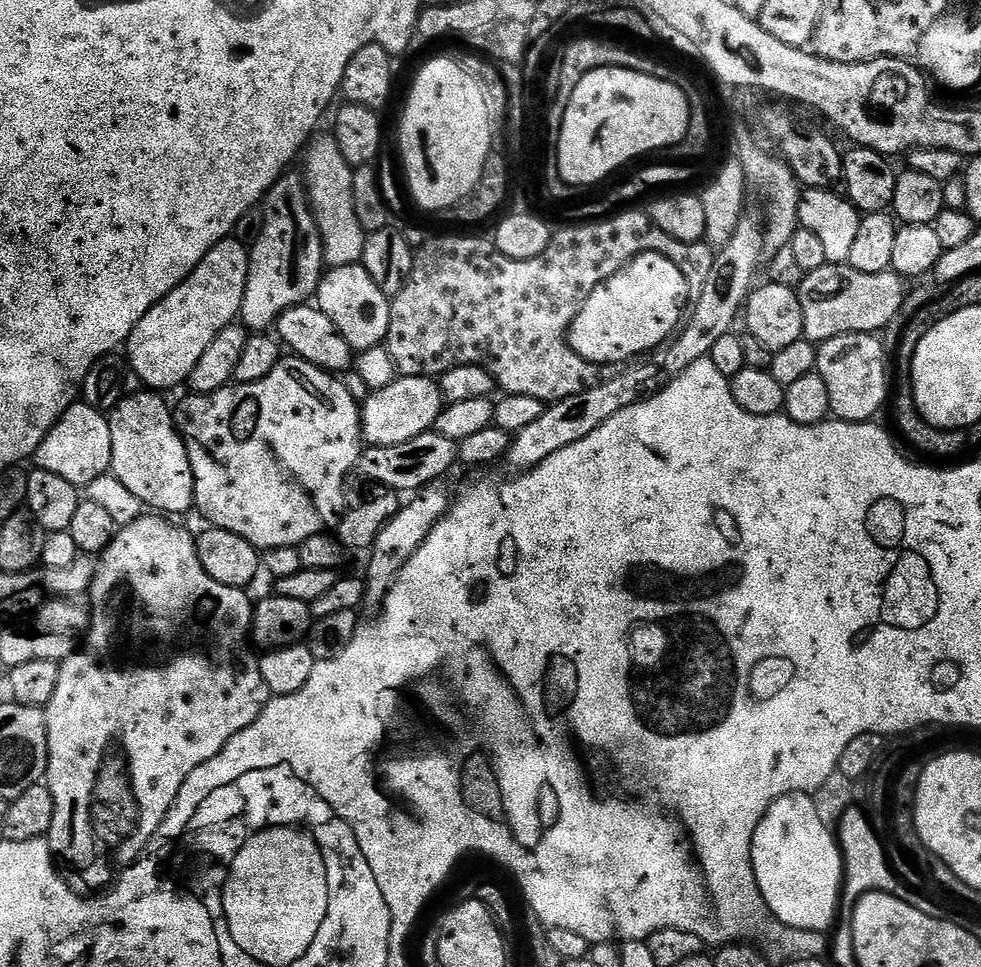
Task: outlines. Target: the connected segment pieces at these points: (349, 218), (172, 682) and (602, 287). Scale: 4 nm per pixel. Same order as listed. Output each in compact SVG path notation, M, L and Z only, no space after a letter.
M317 135L307 145L308 165L305 166L303 175L306 177L308 203L312 205L312 212L316 216L316 225L322 238L324 262L328 268L358 264L364 258L366 233L358 222L358 214L354 214L354 198L352 197L354 168L346 162L335 135L319 136Z
M142 514L134 522L123 525L110 546L99 553L95 561L96 573L92 575L92 585L86 593L90 601L87 633L82 647L60 664L54 698L50 698L44 708L48 739L46 783L54 798L54 822L50 822L46 839L53 853L61 861L64 859L80 875L81 882L88 890L107 889L127 865L140 859L158 826L172 808L172 803L178 798L188 775L198 766L210 762L210 758L217 756L226 746L226 742L234 738L234 734L246 730L246 726L254 723L270 699L266 682L262 682L257 653L250 647L254 600L244 596L248 594L238 594L237 589L222 586L222 582L214 582L214 578L206 574L198 558L196 536L168 520L171 519L160 514Z
M642 252L631 257L610 279L602 280L585 298L580 312L568 327L568 345L592 366L635 361L645 354L655 353L652 351L681 327L689 304L682 270L662 254Z

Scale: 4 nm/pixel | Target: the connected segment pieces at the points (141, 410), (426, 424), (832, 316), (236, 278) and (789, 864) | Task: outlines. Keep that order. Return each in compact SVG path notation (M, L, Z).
M140 390L144 392L136 392L133 394L125 395L124 399L112 409L108 416L108 425L110 426L110 442L112 443L112 467L110 469L111 475L118 478L118 482L122 482L122 486L126 486L126 490L130 490L130 494L134 494L145 504L149 509L155 510L160 514L172 514L168 512L188 512L193 511L196 503L196 495L194 494L194 474L190 466L190 458L188 451L184 445L184 439L180 436L180 429L176 427L176 418L173 409L168 408L168 404L163 400L163 395L157 394L152 390Z
M400 376L392 380L386 387L369 391L367 395L369 396L362 400L360 424L364 427L364 440L377 448L394 446L398 442L410 442L410 438L418 438L418 434L433 431L440 412L446 406L439 383L430 376Z
M823 264L818 267L818 269L814 271L810 271L805 273L801 277L801 284L797 285L797 292L799 294L799 304L802 306L802 314L803 314L803 337L812 343L821 344L825 341L829 340L832 337L837 337L838 334L846 334L846 333L858 333L858 332L871 332L873 334L879 333L880 329L886 327L898 314L901 310L904 300L906 298L906 284L907 281L905 277L898 275L896 272L891 270L887 272L879 272L878 274L864 274L861 271L855 270L854 267L850 267L849 264Z
M225 238L198 262L195 270L165 300L159 300L134 326L128 336L126 360L136 371L141 385L152 390L176 388L187 381L198 366L198 358L206 354L206 346L218 338L227 324L239 317L242 298L246 294L249 249L241 240Z
M787 792L785 796L777 796L776 801L766 810L762 822L758 822L758 830L754 830L752 865L764 905L779 923L821 934L827 933L827 928L831 929L837 923L844 884L844 855L840 852L833 829L822 822L816 801L809 793Z

